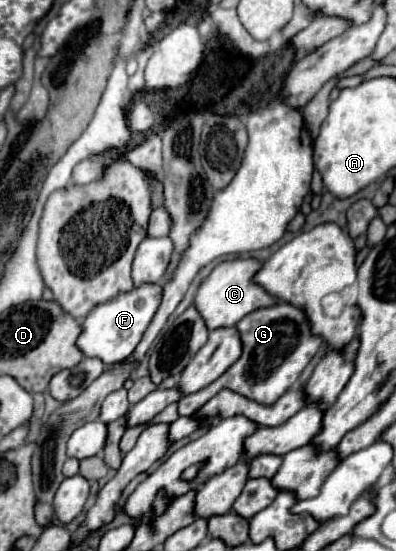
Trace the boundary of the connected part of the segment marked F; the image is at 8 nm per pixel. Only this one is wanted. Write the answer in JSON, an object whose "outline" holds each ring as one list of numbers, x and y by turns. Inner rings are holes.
{"outline":[[145,283,133,287,129,293,119,293,117,297,113,297,113,301,105,301,105,305,97,305,97,309,93,309,83,319,83,333,77,339,79,349,87,357,101,359,105,365,113,365,127,359,141,341,151,319,155,317,161,297,163,297,163,287,159,283]]}

